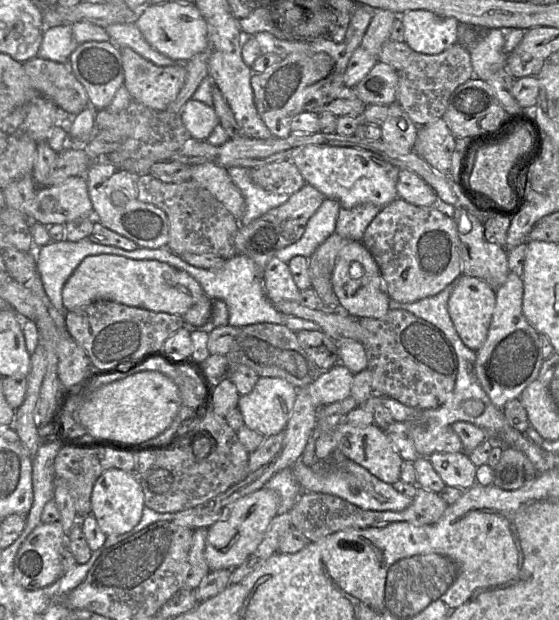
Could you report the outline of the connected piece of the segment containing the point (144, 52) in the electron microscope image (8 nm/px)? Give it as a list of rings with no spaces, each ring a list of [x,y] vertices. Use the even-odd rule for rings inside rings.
[[[134,23],[112,24],[105,27],[105,30],[110,36],[110,41],[117,47],[129,47],[155,65],[171,66],[177,63],[154,49]]]

